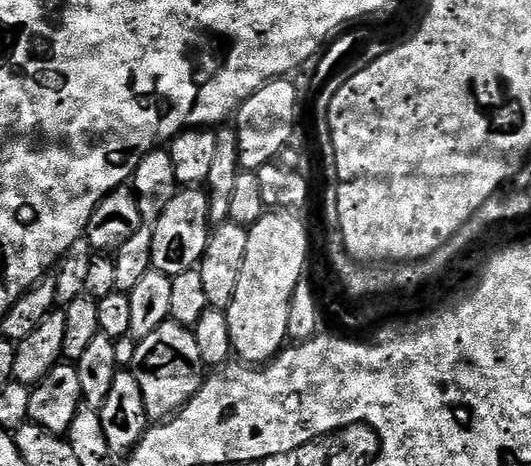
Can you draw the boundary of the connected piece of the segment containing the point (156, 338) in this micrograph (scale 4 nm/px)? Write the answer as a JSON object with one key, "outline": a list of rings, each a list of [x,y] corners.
{"outline":[[[171,319],[164,321],[158,331],[139,338],[131,368],[138,379],[138,387],[142,387],[148,416],[156,423],[163,423],[179,413],[194,399],[206,380],[206,366],[202,351],[198,351],[195,332]]]}

